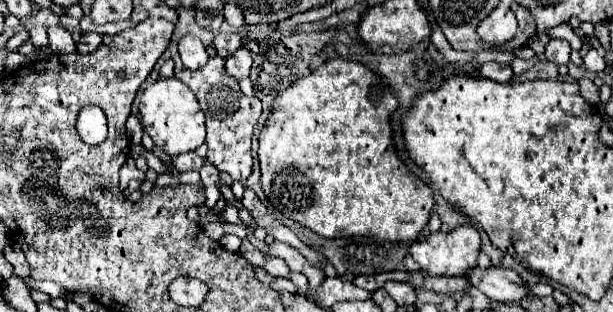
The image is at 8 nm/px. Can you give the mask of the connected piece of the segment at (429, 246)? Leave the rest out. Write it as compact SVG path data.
M462 224L456 226L448 232L436 232L430 234L426 240L414 242L410 246L410 254L412 258L420 264L420 268L424 272L428 272L430 276L462 276L464 270L468 266L476 266L478 260L478 252L480 252L480 234L474 226L470 224Z

